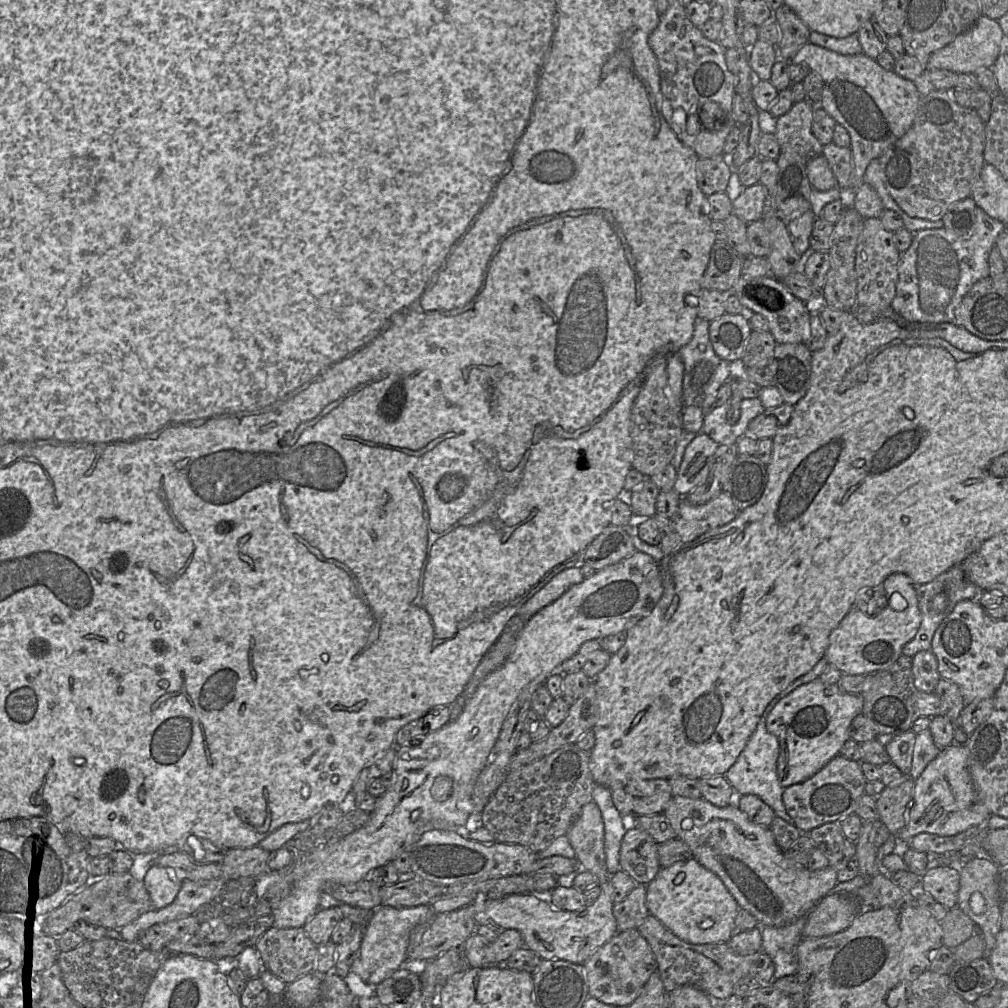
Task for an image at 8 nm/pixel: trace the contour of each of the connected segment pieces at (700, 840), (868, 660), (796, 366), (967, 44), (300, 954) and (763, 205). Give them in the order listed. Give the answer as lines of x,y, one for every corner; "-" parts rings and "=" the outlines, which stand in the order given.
673,796
663,814
668,818
676,838
689,847
691,857
723,881
738,906
752,914
758,925
782,927
808,915
838,883
837,872
832,865
820,870
810,870
807,866
796,865
789,860
786,852
778,846
770,827
751,821
735,803
717,807
702,797
692,799
=
893,573
889,575
882,584
882,590
875,591
873,595
879,613
880,610
884,608
882,598
886,598
887,607
885,610
887,610
887,617
870,617
870,604
872,604
874,600
863,602
863,599
859,599
856,601
856,607
851,608
829,636
829,645
825,652
825,658
828,664
837,667
843,674
874,674
888,668
902,654
903,647
915,637
921,624
917,586
907,575
903,573
=
776,343
774,355
768,364
773,385
779,390
784,403
794,406
805,396
810,385
812,353
804,343
=
981,15
967,31
958,35
951,43
934,52
926,69
946,69
957,74
973,74
981,69
992,68
1004,50
1005,35
997,20
=
303,927
269,928
254,945
263,969
290,984
303,975
314,972
318,946
=
760,182
746,187
741,194
732,201
732,214
745,223
762,220
767,209
769,193

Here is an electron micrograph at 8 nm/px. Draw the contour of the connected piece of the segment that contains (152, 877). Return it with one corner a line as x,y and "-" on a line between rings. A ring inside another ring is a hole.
153,865
144,878
144,885
150,895
153,908
160,909
171,904
177,897
182,881
179,880
172,868

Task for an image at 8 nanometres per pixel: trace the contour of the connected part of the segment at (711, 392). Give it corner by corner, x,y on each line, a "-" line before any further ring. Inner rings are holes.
697,316
694,322
694,332
691,340
679,351
684,364
682,399
684,406
698,406
708,410
713,406
719,388
735,375
732,362
721,359
714,351
709,338
710,321

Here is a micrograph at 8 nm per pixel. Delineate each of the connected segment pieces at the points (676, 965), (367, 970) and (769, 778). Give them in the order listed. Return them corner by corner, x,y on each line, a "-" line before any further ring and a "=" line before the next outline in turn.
651,914
646,916
637,930
647,940
655,956
657,971
665,991
670,992
689,985
708,996
726,1000
743,977
754,976
761,984
770,984
774,980
774,963
762,951
739,955
727,943
690,944
679,939
=
429,904
404,908
380,906
365,925
361,947
350,971
365,982
378,985
394,971
409,964
408,947
412,931
420,924
430,923
435,915
=
767,717
760,718
756,730
748,740
736,762
726,772
725,777
737,793
737,796
746,794
757,795
773,809
775,816
794,824
783,803
782,795
784,788
779,782
777,773
777,762
780,753
779,740
767,730
766,720

